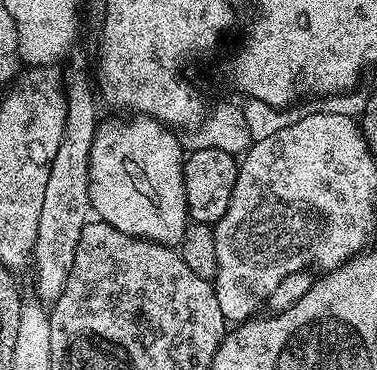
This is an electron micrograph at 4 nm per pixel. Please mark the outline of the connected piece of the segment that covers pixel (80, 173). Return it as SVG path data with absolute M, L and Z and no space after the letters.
M77 67L67 75L65 99L69 103L67 125L63 141L59 143L59 153L55 153L55 161L51 163L49 180L43 189L43 209L39 209L39 229L31 252L32 266L37 266L37 291L42 295L40 298L49 305L56 303L63 293L63 285L75 261L75 245L79 245L79 237L91 219L89 158L99 126L99 99L94 84L93 87L89 84L89 75L83 68Z

